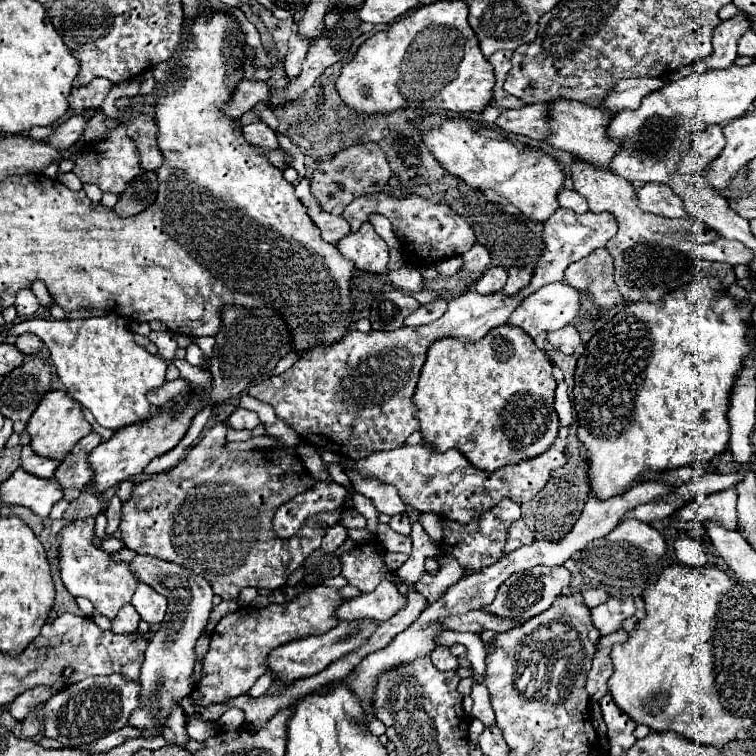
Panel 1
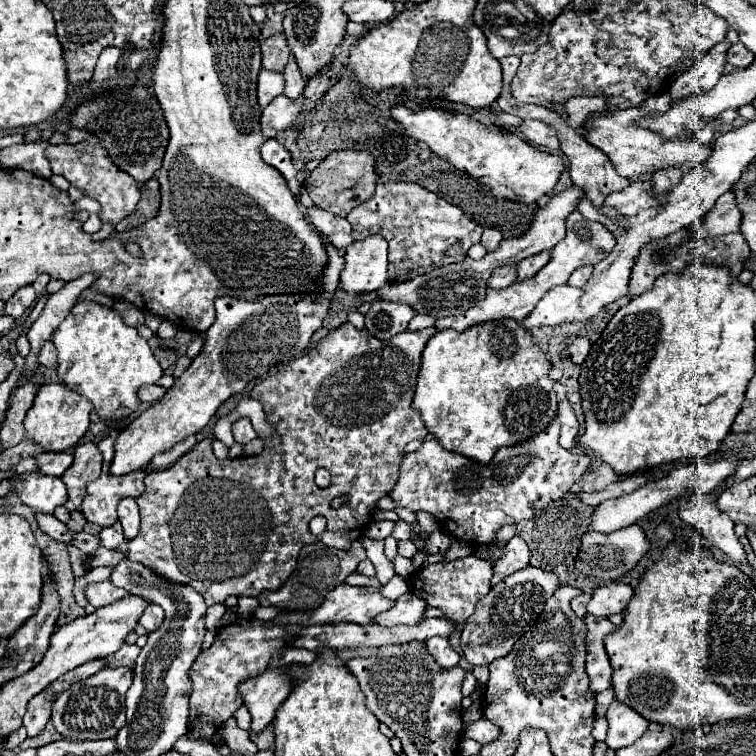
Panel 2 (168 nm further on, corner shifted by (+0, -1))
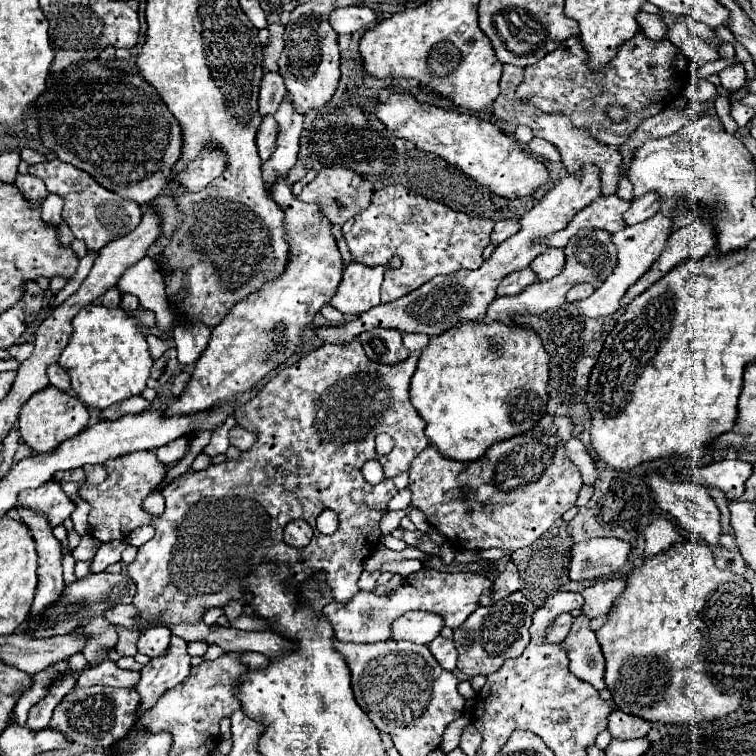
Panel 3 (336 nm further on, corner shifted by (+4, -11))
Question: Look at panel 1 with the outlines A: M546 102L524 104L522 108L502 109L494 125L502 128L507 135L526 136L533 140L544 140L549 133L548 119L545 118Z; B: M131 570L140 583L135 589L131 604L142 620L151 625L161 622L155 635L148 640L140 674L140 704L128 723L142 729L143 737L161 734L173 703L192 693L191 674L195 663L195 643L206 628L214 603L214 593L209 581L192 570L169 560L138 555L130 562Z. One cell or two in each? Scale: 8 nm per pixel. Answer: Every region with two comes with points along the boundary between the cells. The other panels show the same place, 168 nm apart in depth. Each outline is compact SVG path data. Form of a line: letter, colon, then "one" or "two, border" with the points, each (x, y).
A: one
B: two, border (140, 583), (142, 581), (147, 583), (167, 600), (165, 615), (161, 622)

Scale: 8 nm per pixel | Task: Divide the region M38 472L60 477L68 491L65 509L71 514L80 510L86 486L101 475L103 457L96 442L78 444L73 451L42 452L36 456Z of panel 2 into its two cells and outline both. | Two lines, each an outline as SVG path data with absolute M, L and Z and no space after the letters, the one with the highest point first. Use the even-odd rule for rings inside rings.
M96 442L78 444L74 447L73 456L73 464L60 478L68 491L68 501L64 506L70 514L80 510L86 486L90 481L96 481L100 477L103 464L103 457Z
M43 451L42 454L36 456L36 458L39 465L38 472L60 478L66 473L67 469L70 469L71 464L73 464L74 461L73 451Z

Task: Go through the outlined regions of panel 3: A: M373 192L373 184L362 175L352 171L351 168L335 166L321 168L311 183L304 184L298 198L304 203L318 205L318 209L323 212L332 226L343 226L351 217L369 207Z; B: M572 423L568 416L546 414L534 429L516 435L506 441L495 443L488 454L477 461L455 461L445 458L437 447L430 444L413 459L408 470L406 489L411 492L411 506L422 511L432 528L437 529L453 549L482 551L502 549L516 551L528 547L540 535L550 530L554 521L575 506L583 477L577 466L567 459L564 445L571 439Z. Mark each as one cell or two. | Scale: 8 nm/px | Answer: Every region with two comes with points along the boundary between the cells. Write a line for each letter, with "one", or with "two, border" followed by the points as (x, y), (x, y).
A: one
B: one

